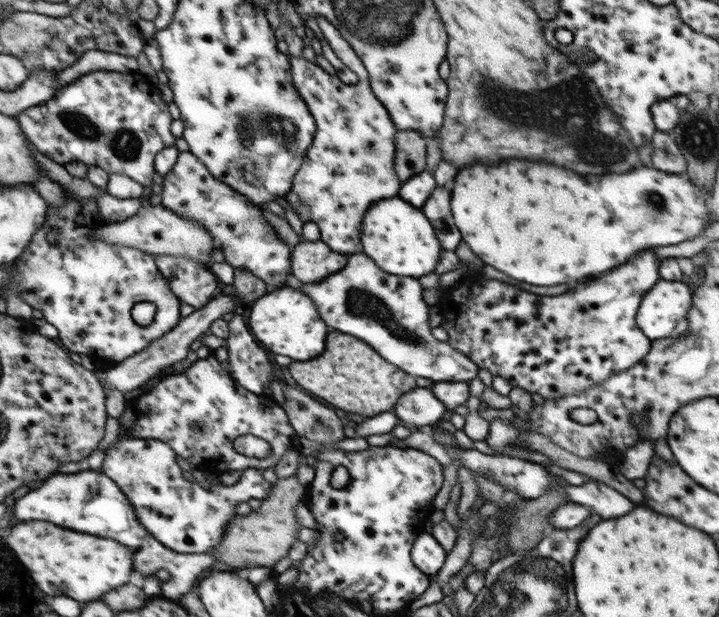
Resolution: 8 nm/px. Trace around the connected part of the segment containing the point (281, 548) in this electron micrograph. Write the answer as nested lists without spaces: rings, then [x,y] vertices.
[[[292,474],[292,478],[280,478],[273,484],[273,490],[261,502],[260,508],[252,510],[248,516],[234,516],[226,526],[226,534],[222,541],[210,552],[216,562],[227,567],[240,568],[240,566],[270,566],[284,556],[288,556],[290,547],[298,539],[300,524],[294,517],[295,507],[302,502],[304,488]]]

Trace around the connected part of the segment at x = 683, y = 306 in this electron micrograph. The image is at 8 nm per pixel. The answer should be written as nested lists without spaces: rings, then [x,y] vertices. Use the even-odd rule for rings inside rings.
[[[659,278],[642,297],[636,313],[638,328],[652,342],[674,336],[686,320],[692,303],[688,283]]]

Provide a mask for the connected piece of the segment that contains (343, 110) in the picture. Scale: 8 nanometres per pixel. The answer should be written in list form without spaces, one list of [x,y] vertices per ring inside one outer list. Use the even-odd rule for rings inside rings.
[[[316,16],[316,22],[331,50],[357,74],[358,82],[344,84],[329,75],[320,65],[302,56],[290,55],[290,76],[308,111],[314,116],[316,133],[300,169],[294,175],[286,201],[298,212],[303,223],[314,222],[320,229],[321,240],[340,254],[362,252],[362,218],[374,204],[372,200],[398,197],[402,181],[396,175],[394,162],[397,131],[384,104],[372,92],[369,73],[356,52],[340,36],[332,22]]]

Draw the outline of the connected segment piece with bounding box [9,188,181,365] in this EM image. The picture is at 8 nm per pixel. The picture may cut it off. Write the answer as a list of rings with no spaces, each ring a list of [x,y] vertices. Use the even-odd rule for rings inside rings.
[[[64,188],[66,204],[62,207],[50,207],[50,216],[38,232],[34,232],[34,240],[30,240],[30,248],[22,254],[22,260],[9,264],[16,266],[10,277],[10,288],[14,288],[26,304],[40,310],[43,319],[55,326],[58,330],[58,339],[70,349],[70,352],[86,354],[86,356],[100,360],[109,360],[113,365],[122,363],[134,355],[138,355],[148,348],[154,340],[163,338],[176,325],[180,323],[180,304],[168,280],[160,274],[154,257],[147,255],[138,248],[129,246],[115,246],[101,240],[91,240],[90,234],[94,230],[107,226],[108,221],[98,213],[96,198],[86,201],[78,199]],[[48,230],[56,230],[60,234],[60,241],[53,246],[46,240]],[[138,302],[152,302],[157,308],[154,320],[148,326],[142,326],[132,318],[131,310]]]

